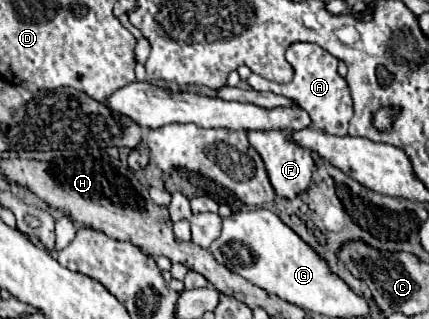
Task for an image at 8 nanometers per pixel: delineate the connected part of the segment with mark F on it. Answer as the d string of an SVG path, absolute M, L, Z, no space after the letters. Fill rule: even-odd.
M252 131L252 133L248 133L248 139L250 139L250 145L260 153L268 179L270 179L270 185L278 197L294 199L296 195L304 193L310 187L316 163L308 151L304 151L296 143L288 141L288 137L280 131Z

